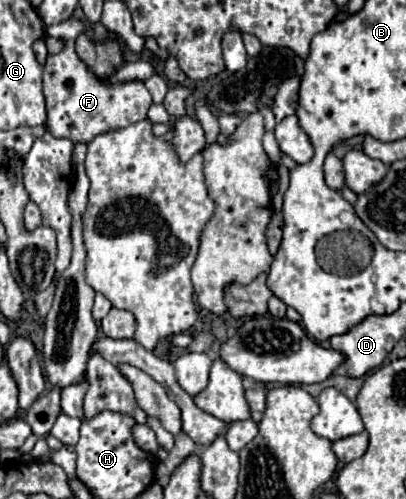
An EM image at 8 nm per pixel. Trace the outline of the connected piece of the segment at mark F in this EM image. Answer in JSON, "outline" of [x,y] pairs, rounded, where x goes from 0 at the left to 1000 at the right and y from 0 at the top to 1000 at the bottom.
{"outline":[[[165,38],[145,50],[126,50],[116,66],[126,74],[155,74],[160,98],[140,110],[116,110],[106,134],[106,186],[116,206],[116,259],[135,275],[175,279],[180,287],[219,287],[234,271],[264,267],[268,259],[303,259],[308,251],[337,246],[362,234],[372,210],[372,190],[347,162],[318,166],[268,166],[239,158],[209,126],[185,110],[185,74],[204,62],[195,38]]]}

